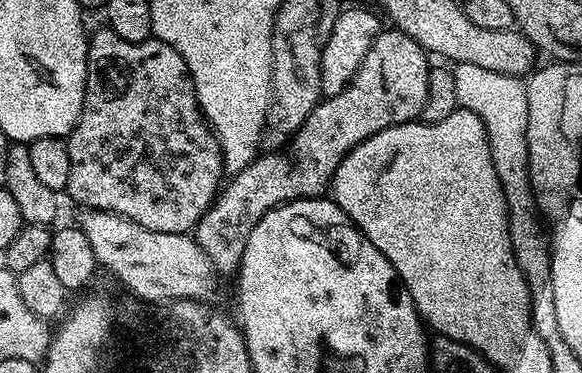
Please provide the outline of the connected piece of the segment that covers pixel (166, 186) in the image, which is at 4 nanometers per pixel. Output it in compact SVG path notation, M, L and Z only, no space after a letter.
M101 28L89 35L86 44L86 87L84 88L84 100L82 101L82 111L78 117L78 123L70 129L69 135L66 138L66 147L68 148L68 184L65 188L65 193L70 194L70 198L74 202L79 202L79 207L88 210L107 210L113 214L123 214L128 220L132 220L136 224L140 224L144 228L152 228L152 232L172 232L173 234L190 234L194 227L204 216L204 212L210 207L211 202L214 201L216 193L220 188L220 181L222 174L224 175L224 167L222 165L222 153L218 144L218 138L215 137L210 125L206 123L206 118L202 114L202 109L198 106L198 97L194 91L194 81L190 78L188 72L188 64L184 64L184 60L180 56L180 52L176 52L176 48L172 48L168 44L164 44L159 38L150 37L143 42L129 42L128 40L120 40L120 36L116 36L116 32L112 32L108 28Z

